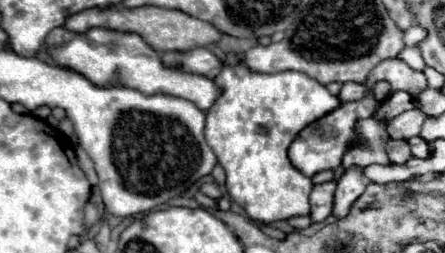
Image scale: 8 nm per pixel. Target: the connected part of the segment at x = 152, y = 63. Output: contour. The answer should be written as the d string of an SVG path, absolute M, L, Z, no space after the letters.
M92 27L86 33L76 35L72 41L64 45L50 45L46 47L46 53L64 67L70 67L84 77L88 77L92 83L98 87L102 85L112 85L112 83L122 83L130 89L136 89L144 95L172 95L180 99L188 99L200 107L200 111L208 111L212 103L220 97L220 87L216 85L214 79L196 75L196 73L186 73L176 67L166 67L160 59L160 53L152 49L138 33L124 33L124 31L114 31L114 29L104 29L104 27Z

